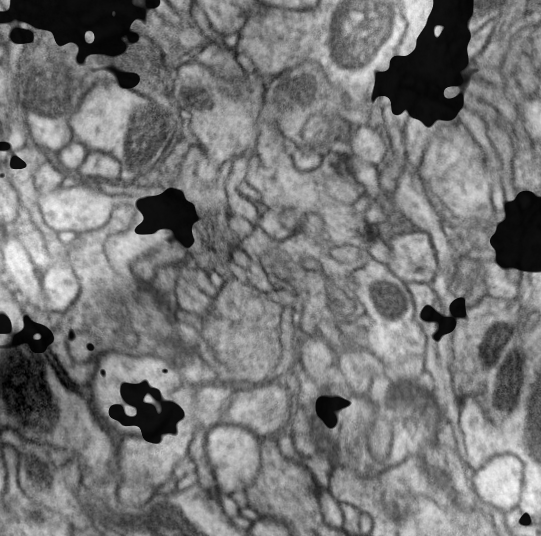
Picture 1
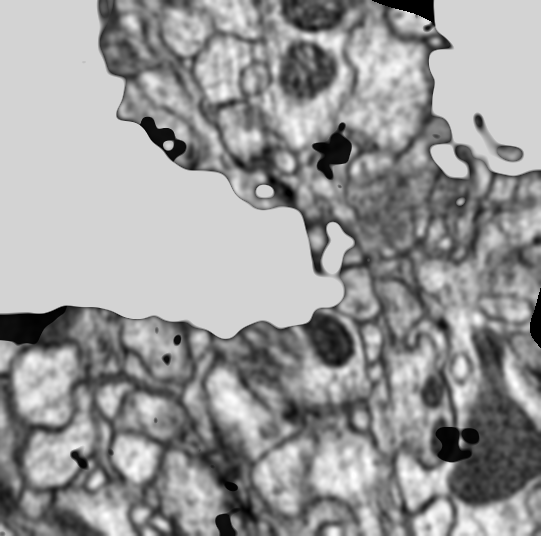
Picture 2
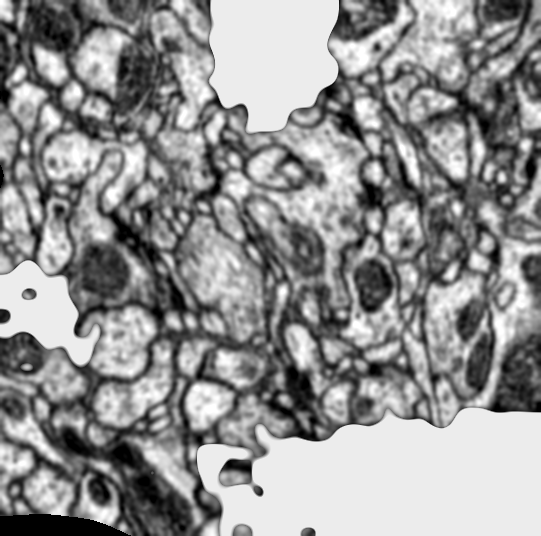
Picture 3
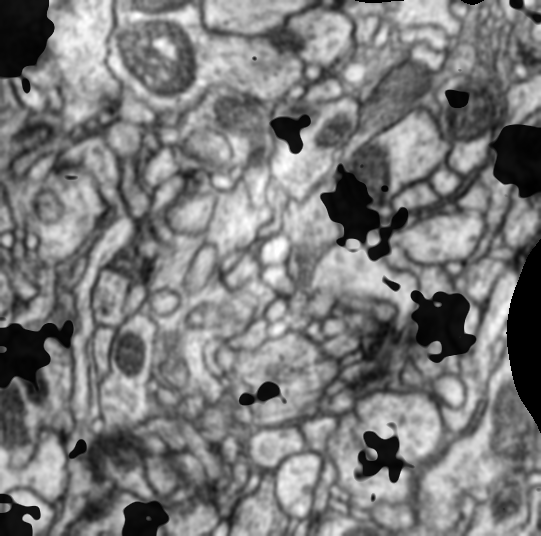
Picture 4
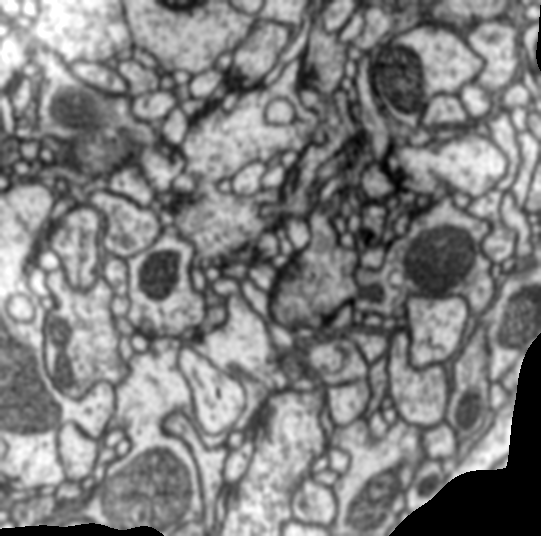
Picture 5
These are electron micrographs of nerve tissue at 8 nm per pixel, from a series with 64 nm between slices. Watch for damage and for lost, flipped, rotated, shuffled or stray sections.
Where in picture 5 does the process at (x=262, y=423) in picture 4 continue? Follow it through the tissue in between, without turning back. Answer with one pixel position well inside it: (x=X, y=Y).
(x=320, y=278)

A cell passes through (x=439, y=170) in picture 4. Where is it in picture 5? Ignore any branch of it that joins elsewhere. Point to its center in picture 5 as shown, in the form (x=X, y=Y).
(x=477, y=103)

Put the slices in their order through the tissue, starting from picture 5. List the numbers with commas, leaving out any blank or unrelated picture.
5, 2, 3, 1, 4

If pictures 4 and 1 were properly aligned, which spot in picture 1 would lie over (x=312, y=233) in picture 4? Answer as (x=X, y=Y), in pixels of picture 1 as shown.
(x=201, y=189)

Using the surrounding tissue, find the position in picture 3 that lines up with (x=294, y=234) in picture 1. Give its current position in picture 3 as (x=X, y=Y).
(x=290, y=188)

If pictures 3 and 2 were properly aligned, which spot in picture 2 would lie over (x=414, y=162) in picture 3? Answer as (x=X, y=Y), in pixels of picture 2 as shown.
(x=358, y=231)

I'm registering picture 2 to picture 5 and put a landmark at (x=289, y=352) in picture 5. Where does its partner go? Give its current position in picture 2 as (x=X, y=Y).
(x=188, y=412)

